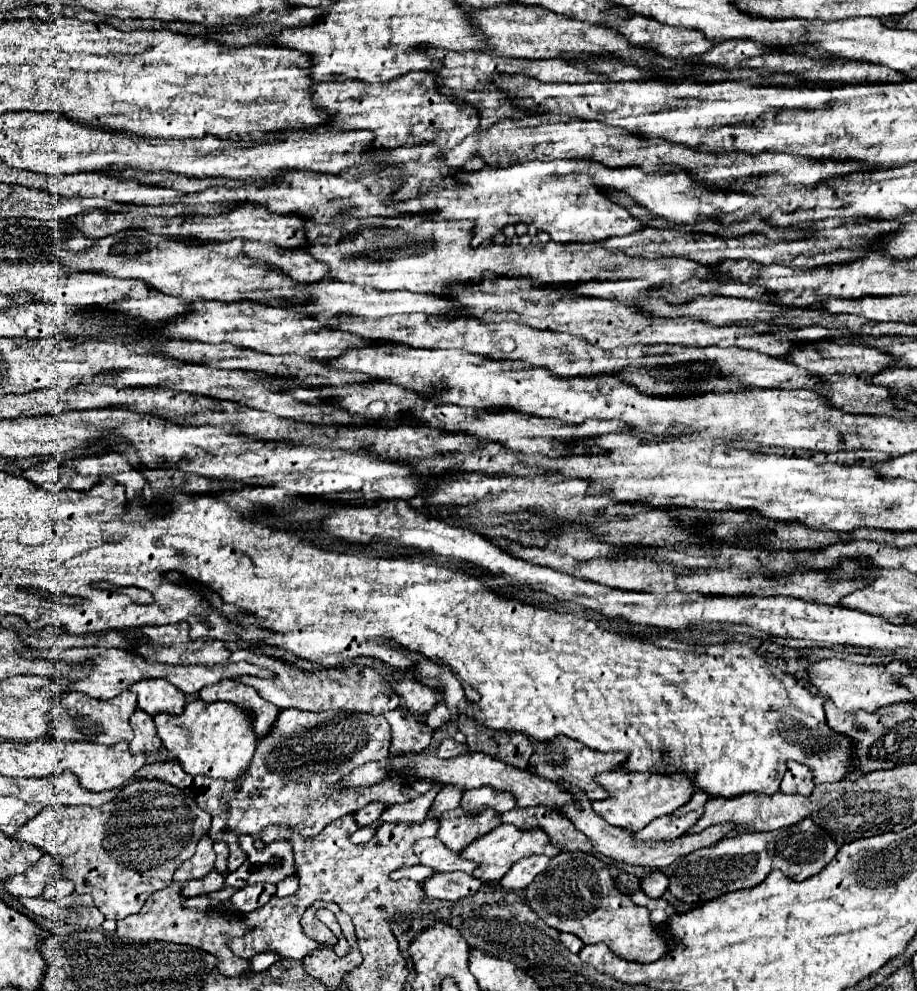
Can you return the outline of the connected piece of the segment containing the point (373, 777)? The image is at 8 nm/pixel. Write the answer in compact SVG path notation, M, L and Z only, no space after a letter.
M366 763L358 769L354 769L346 779L342 779L340 787L362 787L362 785L374 785L382 781L382 765L380 763Z

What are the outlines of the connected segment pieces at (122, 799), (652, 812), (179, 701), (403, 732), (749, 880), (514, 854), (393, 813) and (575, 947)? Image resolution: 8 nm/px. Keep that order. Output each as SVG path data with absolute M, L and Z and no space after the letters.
M134 781L132 785L128 785L120 795L118 799L110 801L110 803L104 803L102 807L46 807L46 811L40 811L34 819L30 819L30 823L26 823L22 829L18 829L18 837L20 841L28 841L32 845L36 845L38 849L42 849L44 853L50 853L54 857L58 857L62 861L62 877L61 879L72 879L76 883L76 893L88 893L92 895L94 899L94 905L100 909L100 913L106 917L106 919L124 919L128 915L134 915L140 911L140 907L144 905L144 901L160 891L160 889L166 889L168 885L172 885L174 881L174 871L182 865L182 861L190 859L194 855L194 849L198 845L198 841L210 831L210 815L200 809L188 795L184 795L182 791L176 791L176 787L170 787L168 783L156 783L156 781Z
M610 771L610 773L600 773L596 781L610 793L608 799L604 801L594 801L592 807L594 811L606 819L610 825L628 829L628 831L640 831L644 829L650 821L672 815L678 807L686 805L690 797L694 795L696 787L694 781L684 775L684 773L672 773L672 775L658 775L658 773L628 773L628 771Z
M144 679L140 683L130 685L128 689L138 695L138 707L150 715L158 713L180 715L184 711L186 705L184 693L172 683L166 683L164 679Z
M398 707L390 713L386 713L388 723L392 725L392 755L408 755L408 753L420 753L430 745L434 729L426 723L420 723L414 713L410 713L406 707Z
M810 819L792 825L788 829L766 831L766 833L742 833L736 837L726 837L722 843L706 849L692 851L682 857L682 875L670 877L670 893L684 903L702 905L712 901L724 893L750 889L762 883L770 871L780 869L786 877L794 881L804 881L816 873L820 873L838 853L836 843L814 825Z
M504 823L502 827L498 827L498 831L490 831L490 835L484 835L482 839L476 839L474 843L470 843L470 847L466 847L466 851L462 851L462 857L476 861L480 867L478 867L478 871L474 871L474 877L488 883L488 881L500 881L510 871L510 867L524 857L530 857L530 855L554 857L558 853L560 853L560 849L550 843L548 835L540 827L518 829L514 825Z
M434 783L432 789L430 789L428 793L424 793L424 795L420 795L418 799L408 801L408 803L398 805L398 807L384 809L384 813L380 815L380 821L394 821L394 823L396 823L396 821L416 821L416 823L420 823L420 821L426 817L428 809L430 809L430 805L432 805L432 801L434 801L434 797L436 797L436 793L438 793L442 787L444 787L444 785Z
M562 933L562 935L560 935L560 941L562 941L572 953L580 953L580 949L584 947L584 943L582 943L576 935L570 935L570 933Z

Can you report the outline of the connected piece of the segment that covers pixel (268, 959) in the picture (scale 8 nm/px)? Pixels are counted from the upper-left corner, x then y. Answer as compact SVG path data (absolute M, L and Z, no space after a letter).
M260 953L260 955L256 955L256 957L250 959L250 969L256 971L256 973L260 973L260 971L266 971L276 961L280 961L280 955L276 955L276 953Z

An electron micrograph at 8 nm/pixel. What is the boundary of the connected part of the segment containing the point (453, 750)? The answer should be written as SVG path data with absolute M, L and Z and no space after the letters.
M444 739L442 745L436 749L436 757L440 759L450 759L456 755L466 755L470 749L466 743L456 743L454 739Z

